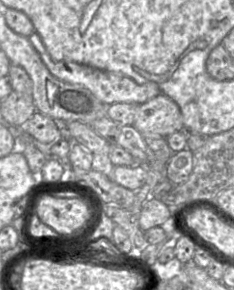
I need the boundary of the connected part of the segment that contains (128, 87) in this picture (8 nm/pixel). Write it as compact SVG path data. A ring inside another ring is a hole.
M35 31L28 36L28 39L53 76L61 81L79 84L85 87L106 106L113 103L142 104L161 94L158 85L154 82L146 82L141 84L126 75L100 70L98 68L93 68L72 61L56 61L50 57L39 34Z

